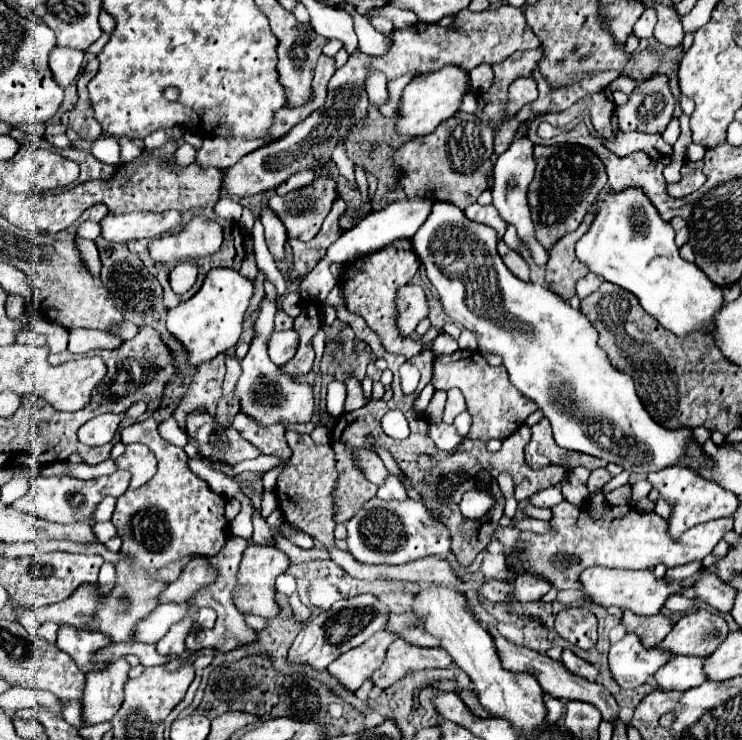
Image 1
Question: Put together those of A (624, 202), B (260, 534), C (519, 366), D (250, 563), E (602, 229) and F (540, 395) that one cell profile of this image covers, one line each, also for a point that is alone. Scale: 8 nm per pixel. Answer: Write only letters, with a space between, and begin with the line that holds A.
A E
B
C F
D

